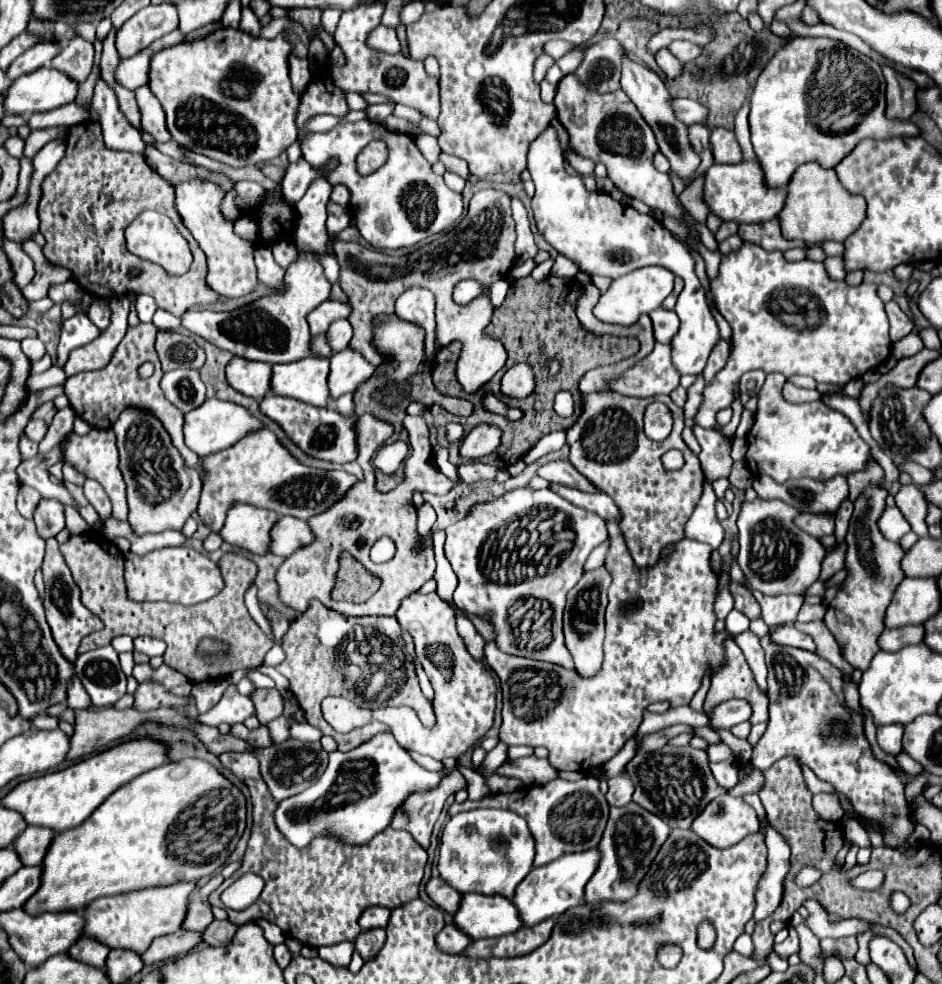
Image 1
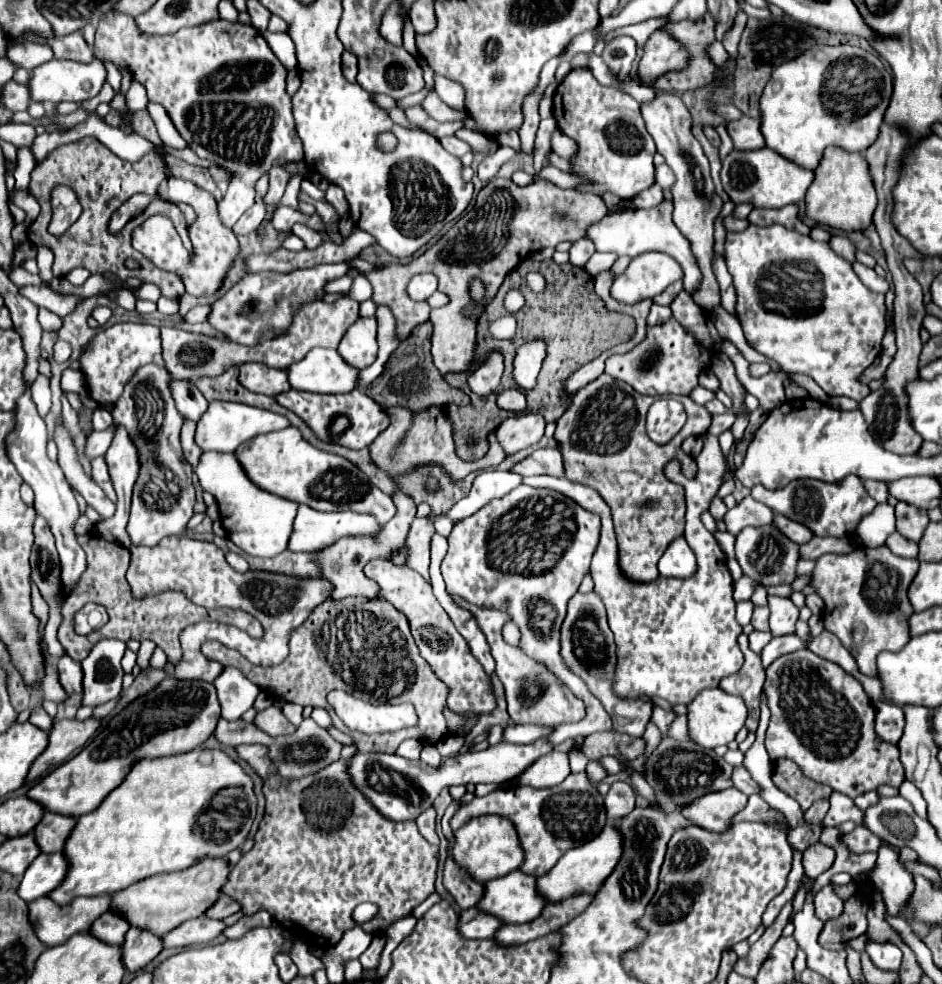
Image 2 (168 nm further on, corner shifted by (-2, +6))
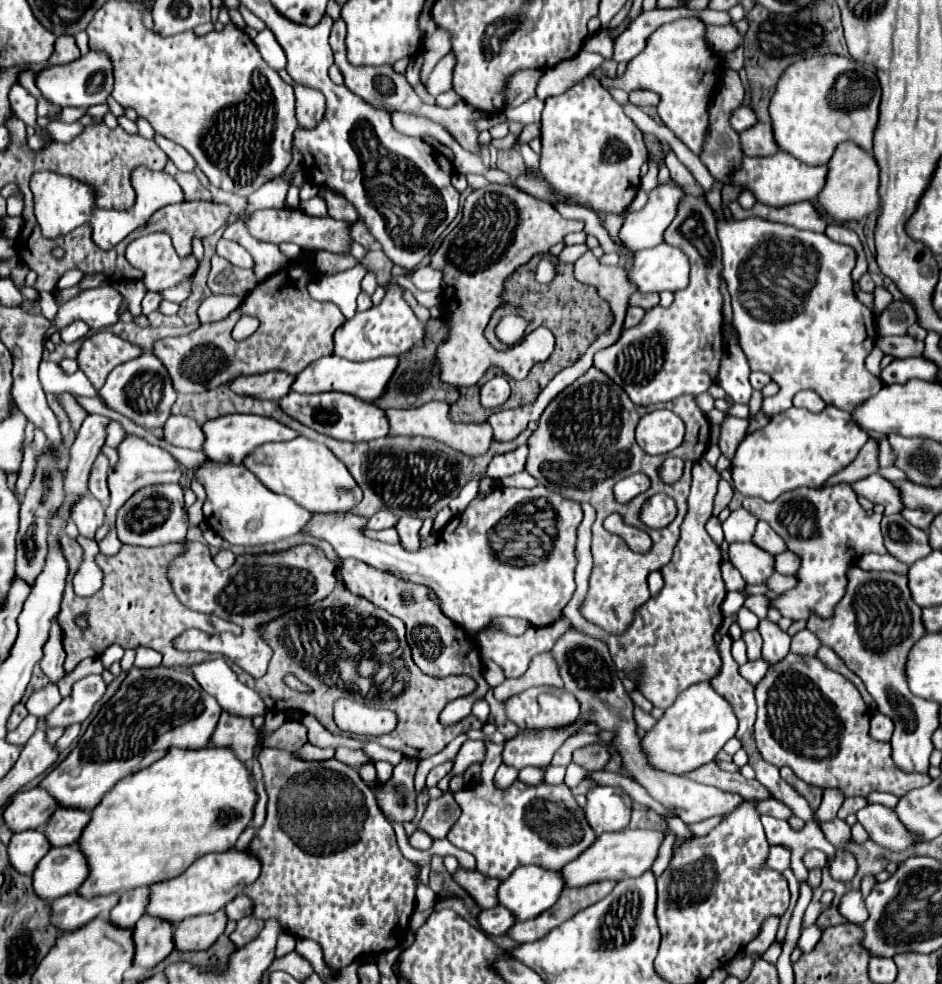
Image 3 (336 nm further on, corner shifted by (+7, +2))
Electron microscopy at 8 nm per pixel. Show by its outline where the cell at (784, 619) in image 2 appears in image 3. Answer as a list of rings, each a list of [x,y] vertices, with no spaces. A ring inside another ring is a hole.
[[[767,617],[759,621],[759,633],[763,637],[763,659],[769,659],[769,663],[781,661],[789,653],[791,637],[787,631],[783,631],[777,623],[769,621]]]

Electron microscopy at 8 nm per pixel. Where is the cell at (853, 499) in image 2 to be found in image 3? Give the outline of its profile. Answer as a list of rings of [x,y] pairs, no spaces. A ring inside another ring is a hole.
[[[837,483],[821,489],[799,487],[795,491],[787,491],[771,503],[745,497],[743,507],[757,519],[767,521],[785,539],[787,549],[801,557],[801,567],[797,571],[799,585],[787,591],[781,599],[771,601],[771,605],[775,605],[783,617],[793,621],[807,619],[809,611],[815,611],[821,617],[829,617],[845,593],[849,563],[865,553],[887,553],[879,529],[881,515],[869,517],[859,505],[857,493],[849,483]]]

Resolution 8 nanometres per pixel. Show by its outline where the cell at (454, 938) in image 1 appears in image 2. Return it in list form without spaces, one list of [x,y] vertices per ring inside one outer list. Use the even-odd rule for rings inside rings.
[[[466,909],[460,913],[458,931],[468,939],[494,937],[494,931],[498,931],[498,927],[502,927],[502,921],[494,919],[494,915],[486,915],[486,911]]]

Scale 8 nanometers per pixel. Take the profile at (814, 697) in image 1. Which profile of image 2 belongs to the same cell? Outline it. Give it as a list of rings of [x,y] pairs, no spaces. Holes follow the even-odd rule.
[[[798,649],[790,655],[784,655],[766,669],[764,695],[770,709],[770,723],[766,729],[764,745],[772,761],[778,761],[782,757],[792,759],[794,763],[798,763],[806,777],[830,785],[834,791],[844,793],[850,799],[878,789],[880,785],[902,785],[904,771],[898,759],[898,747],[882,741],[874,733],[874,705],[870,703],[862,683],[836,663],[826,661],[808,649]]]

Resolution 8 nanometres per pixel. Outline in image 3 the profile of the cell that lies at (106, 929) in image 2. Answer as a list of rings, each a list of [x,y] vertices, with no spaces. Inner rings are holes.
[[[137,887],[137,889],[129,889],[121,893],[119,903],[109,913],[109,921],[121,929],[133,927],[133,923],[137,923],[137,919],[141,919],[145,913],[147,897],[149,897],[147,887]]]

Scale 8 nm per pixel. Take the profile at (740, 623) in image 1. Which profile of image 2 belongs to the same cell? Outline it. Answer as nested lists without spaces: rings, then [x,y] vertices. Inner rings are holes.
[[[738,601],[738,603],[736,603],[736,621],[738,621],[742,627],[750,623],[752,609],[754,609],[752,601]]]

